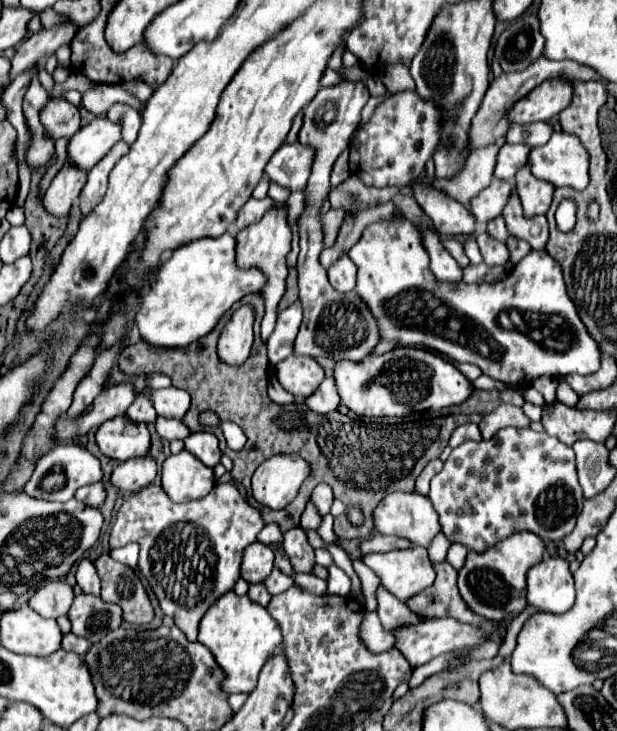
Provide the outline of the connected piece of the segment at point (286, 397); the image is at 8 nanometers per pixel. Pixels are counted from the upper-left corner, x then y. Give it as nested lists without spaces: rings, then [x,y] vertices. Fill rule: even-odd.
[[[270,377],[270,383],[268,383],[268,395],[270,395],[270,399],[272,399],[274,403],[280,403],[280,405],[288,405],[288,403],[294,401],[294,395],[288,393],[288,391],[278,383],[276,377]]]

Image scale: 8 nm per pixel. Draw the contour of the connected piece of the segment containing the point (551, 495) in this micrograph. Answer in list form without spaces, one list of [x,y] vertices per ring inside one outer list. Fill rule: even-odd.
[[[506,427],[488,441],[456,447],[444,469],[434,475],[428,497],[440,515],[446,539],[476,553],[520,531],[532,531],[544,541],[564,539],[574,529],[584,499],[572,447],[530,427]]]

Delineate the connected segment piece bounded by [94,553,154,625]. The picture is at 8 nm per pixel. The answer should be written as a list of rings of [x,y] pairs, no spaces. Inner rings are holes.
[[[108,553],[100,555],[94,563],[102,579],[102,599],[120,605],[124,609],[124,621],[130,625],[150,623],[154,619],[154,607],[138,573],[114,561]]]

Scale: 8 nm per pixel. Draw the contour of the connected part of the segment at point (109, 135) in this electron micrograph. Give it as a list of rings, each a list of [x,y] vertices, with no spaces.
[[[96,117],[92,123],[82,127],[68,139],[66,159],[84,171],[90,171],[114,143],[122,139],[120,125],[108,121],[106,117]]]

